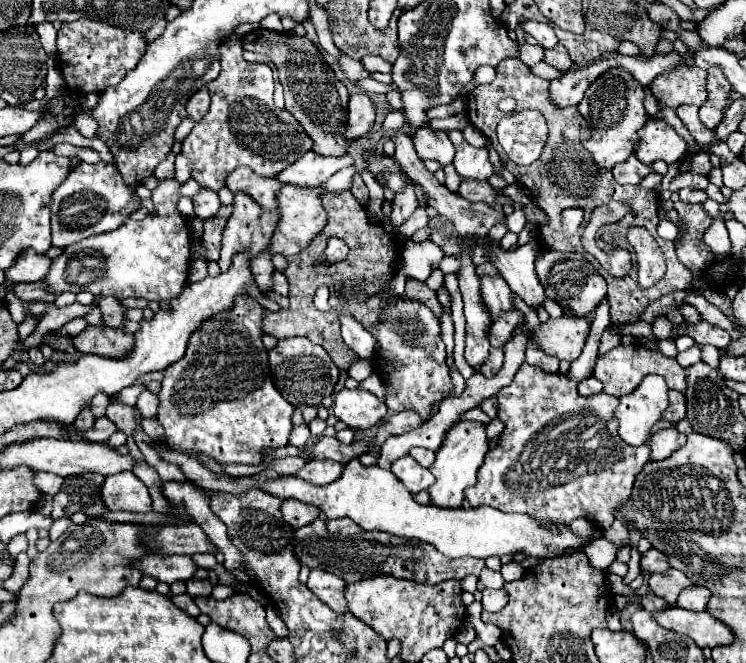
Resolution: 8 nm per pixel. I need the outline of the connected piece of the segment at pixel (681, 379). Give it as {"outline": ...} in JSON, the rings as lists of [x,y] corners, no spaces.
{"outline":[[[634,343],[634,345],[628,345],[628,347],[626,347],[626,345],[620,345],[620,347],[612,349],[612,351],[606,353],[602,359],[598,359],[598,363],[596,363],[596,367],[594,367],[594,377],[596,377],[598,381],[602,381],[604,393],[614,395],[614,397],[622,397],[622,395],[632,393],[632,391],[640,385],[640,381],[642,381],[646,375],[650,375],[650,373],[656,373],[656,375],[664,377],[670,389],[684,391],[684,387],[686,387],[684,367],[678,365],[676,359],[666,357],[666,355],[662,355],[660,351],[650,351],[650,349],[646,349],[646,347],[642,347],[642,345],[636,345],[636,343]]]}

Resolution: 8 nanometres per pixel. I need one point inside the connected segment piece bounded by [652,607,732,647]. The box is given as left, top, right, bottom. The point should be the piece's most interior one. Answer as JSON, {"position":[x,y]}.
{"position":[706,631]}

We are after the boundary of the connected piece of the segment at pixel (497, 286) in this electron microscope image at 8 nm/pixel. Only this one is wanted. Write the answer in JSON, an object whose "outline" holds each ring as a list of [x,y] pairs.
{"outline":[[[484,275],[480,279],[480,291],[482,291],[482,299],[484,299],[486,307],[490,309],[492,319],[498,319],[498,315],[502,311],[514,309],[512,299],[510,299],[512,291],[500,275]]]}

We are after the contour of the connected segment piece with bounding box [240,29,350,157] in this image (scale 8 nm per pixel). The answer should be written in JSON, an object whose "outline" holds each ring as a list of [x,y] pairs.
{"outline":[[[254,29],[252,33],[240,37],[240,43],[246,51],[258,51],[270,57],[278,67],[278,77],[284,87],[286,111],[296,117],[304,131],[314,141],[314,153],[342,157],[350,145],[346,141],[346,121],[348,121],[348,91],[344,83],[334,75],[332,67],[324,61],[318,47],[308,37],[272,33],[264,29]]]}

